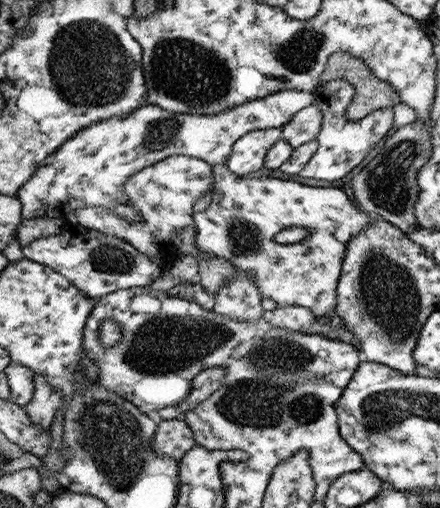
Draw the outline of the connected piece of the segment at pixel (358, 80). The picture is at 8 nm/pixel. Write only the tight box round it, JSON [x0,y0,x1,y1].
[318,51,400,121]

